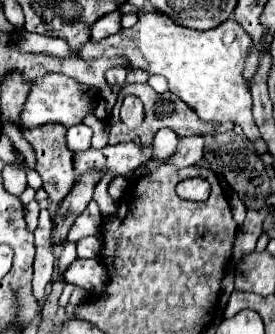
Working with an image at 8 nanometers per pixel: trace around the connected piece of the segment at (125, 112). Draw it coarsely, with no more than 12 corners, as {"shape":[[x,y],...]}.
{"shape":[[127,96],[121,104],[121,120],[139,126],[143,104],[137,96]]}

